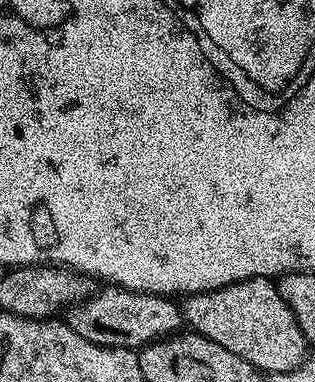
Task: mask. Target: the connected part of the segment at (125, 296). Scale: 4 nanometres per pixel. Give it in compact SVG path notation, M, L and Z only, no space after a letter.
M114 286L100 288L103 288L100 292L92 291L86 300L71 305L65 312L67 325L77 334L81 334L81 338L97 346L142 350L154 340L176 335L184 327L183 309L170 296L134 292Z

